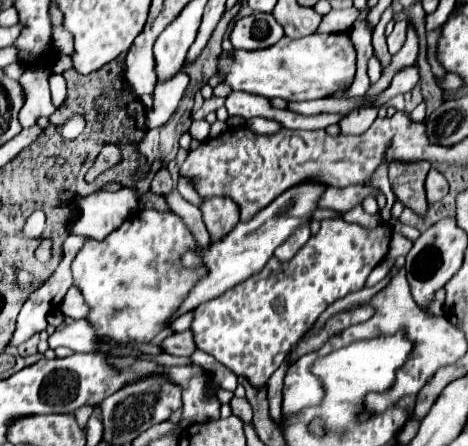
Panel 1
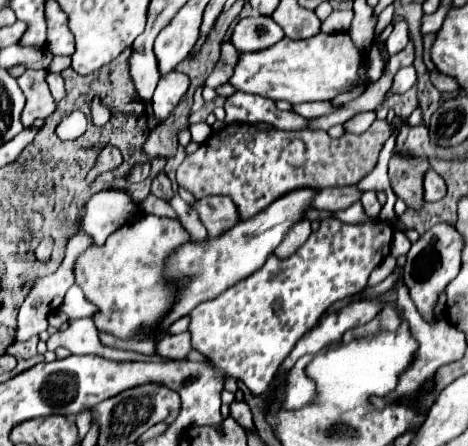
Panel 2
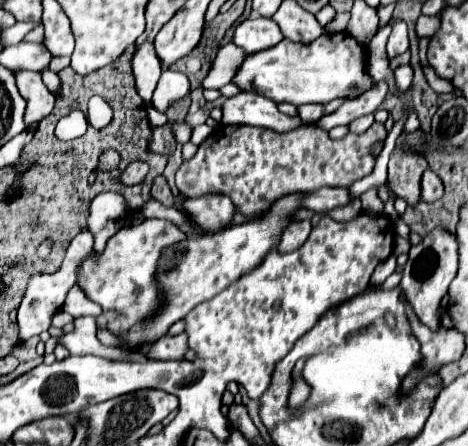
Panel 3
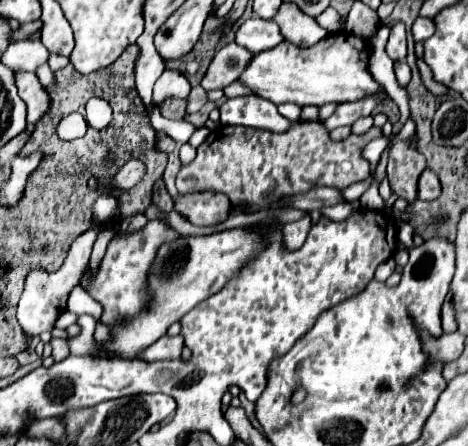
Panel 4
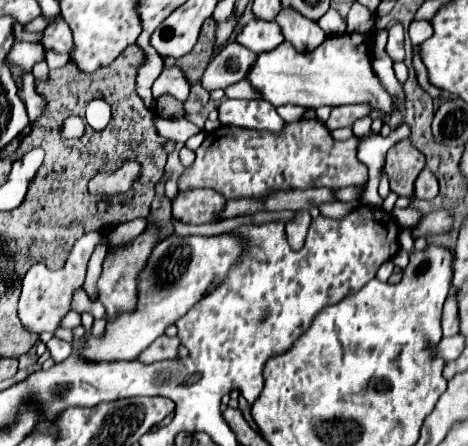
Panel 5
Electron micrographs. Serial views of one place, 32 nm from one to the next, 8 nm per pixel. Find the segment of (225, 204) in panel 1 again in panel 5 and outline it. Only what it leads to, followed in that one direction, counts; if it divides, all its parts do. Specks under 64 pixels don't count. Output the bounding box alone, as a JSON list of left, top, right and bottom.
[172,188,226,224]

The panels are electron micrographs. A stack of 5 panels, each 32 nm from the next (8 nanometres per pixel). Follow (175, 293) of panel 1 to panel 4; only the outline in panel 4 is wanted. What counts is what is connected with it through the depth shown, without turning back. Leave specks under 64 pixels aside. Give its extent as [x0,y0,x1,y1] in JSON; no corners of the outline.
[82,220,178,326]

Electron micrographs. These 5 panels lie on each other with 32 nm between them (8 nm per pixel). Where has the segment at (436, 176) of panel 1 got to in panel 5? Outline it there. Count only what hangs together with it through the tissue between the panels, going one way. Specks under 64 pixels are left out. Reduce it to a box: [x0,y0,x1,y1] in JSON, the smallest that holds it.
[414,168,438,200]

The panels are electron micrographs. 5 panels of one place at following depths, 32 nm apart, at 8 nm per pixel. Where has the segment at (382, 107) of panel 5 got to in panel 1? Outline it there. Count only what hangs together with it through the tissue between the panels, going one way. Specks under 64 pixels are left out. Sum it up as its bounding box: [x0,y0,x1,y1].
[218,34,356,102]

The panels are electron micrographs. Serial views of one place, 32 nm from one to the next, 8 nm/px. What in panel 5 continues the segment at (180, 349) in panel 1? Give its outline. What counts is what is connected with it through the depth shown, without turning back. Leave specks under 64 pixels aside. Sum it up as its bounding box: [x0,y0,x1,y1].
[138,336,180,364]

